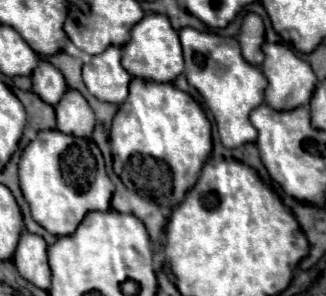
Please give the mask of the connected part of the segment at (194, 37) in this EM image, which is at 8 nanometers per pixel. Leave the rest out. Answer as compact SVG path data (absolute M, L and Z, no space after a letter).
M194 28L180 30L180 42L184 48L184 62L186 62L186 78L188 84L194 86L210 112L214 114L220 140L226 148L236 148L246 142L256 140L256 128L252 128L248 114L252 108L264 102L264 88L266 80L258 66L248 64L240 54L240 44L236 38L218 36L214 32L200 32Z

